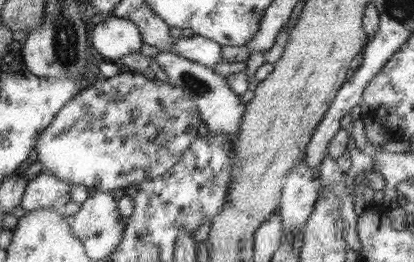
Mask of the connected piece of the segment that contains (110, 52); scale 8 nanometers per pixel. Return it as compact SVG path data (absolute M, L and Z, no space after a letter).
M111 16L89 30L89 40L98 58L106 61L121 59L129 53L139 53L143 39L132 21Z

